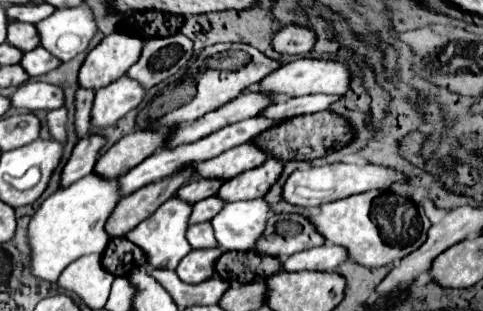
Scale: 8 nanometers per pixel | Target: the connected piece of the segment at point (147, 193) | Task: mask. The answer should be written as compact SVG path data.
M182 169L170 177L164 177L158 183L150 183L148 187L142 187L128 197L120 199L120 205L114 207L110 213L104 229L110 237L124 237L130 229L134 229L138 223L142 223L150 213L160 207L164 201L168 201L180 185L184 185L188 179L192 179L194 169Z

